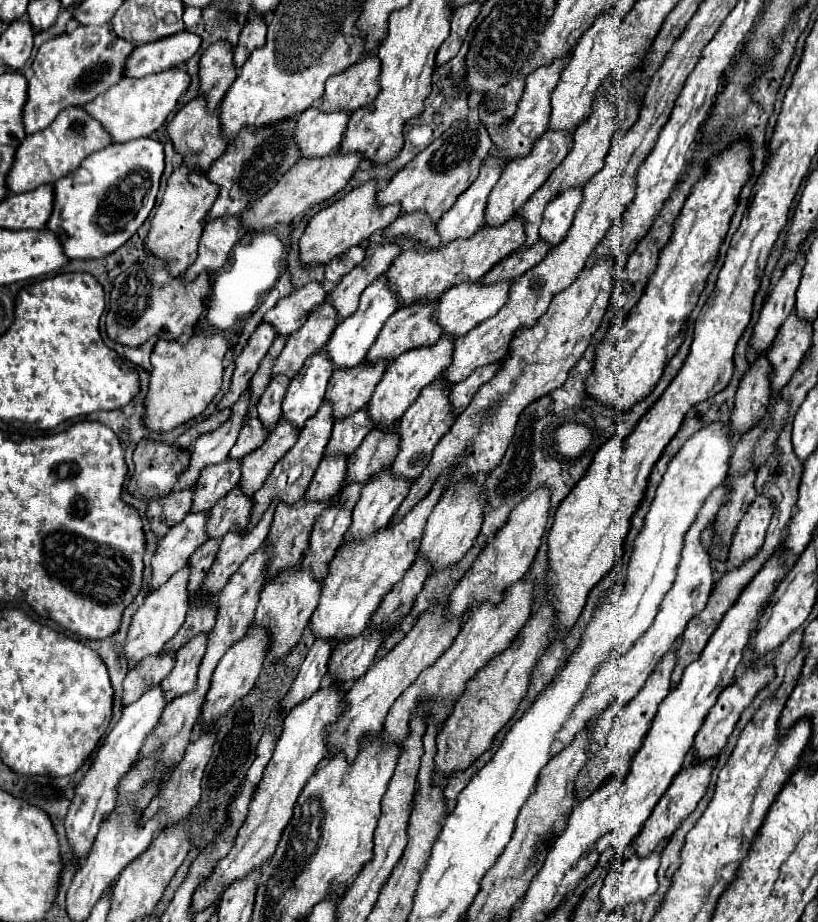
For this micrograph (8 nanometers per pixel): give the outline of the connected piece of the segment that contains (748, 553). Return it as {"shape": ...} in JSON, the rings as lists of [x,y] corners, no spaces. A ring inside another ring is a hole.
{"shape":[[[757,496],[751,506],[747,508],[747,514],[741,518],[735,536],[733,536],[733,544],[729,548],[729,562],[733,566],[741,566],[747,558],[753,558],[757,554],[757,550],[761,548],[763,540],[765,540],[765,532],[771,520],[771,500]]]}

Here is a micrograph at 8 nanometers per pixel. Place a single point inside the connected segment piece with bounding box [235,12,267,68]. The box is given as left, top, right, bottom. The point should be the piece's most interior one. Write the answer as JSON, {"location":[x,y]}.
{"location":[252,36]}

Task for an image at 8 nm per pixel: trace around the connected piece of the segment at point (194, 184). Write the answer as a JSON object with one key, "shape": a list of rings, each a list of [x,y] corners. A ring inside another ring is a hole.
{"shape":[[[183,164],[171,174],[163,202],[151,220],[151,230],[149,236],[145,238],[145,246],[153,254],[159,254],[159,258],[167,258],[171,262],[169,272],[173,276],[183,274],[187,266],[191,266],[191,262],[195,260],[199,238],[203,236],[205,218],[217,196],[219,186],[209,182],[205,174],[187,174],[187,166]]]}

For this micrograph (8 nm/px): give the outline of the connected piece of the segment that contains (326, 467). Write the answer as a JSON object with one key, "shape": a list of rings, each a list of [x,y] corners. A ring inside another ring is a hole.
{"shape":[[[325,454],[321,458],[321,464],[305,492],[307,498],[315,498],[315,500],[327,500],[329,496],[333,496],[337,492],[337,488],[341,488],[343,484],[343,476],[345,476],[345,468],[347,468],[347,458],[335,458],[335,454]]]}

